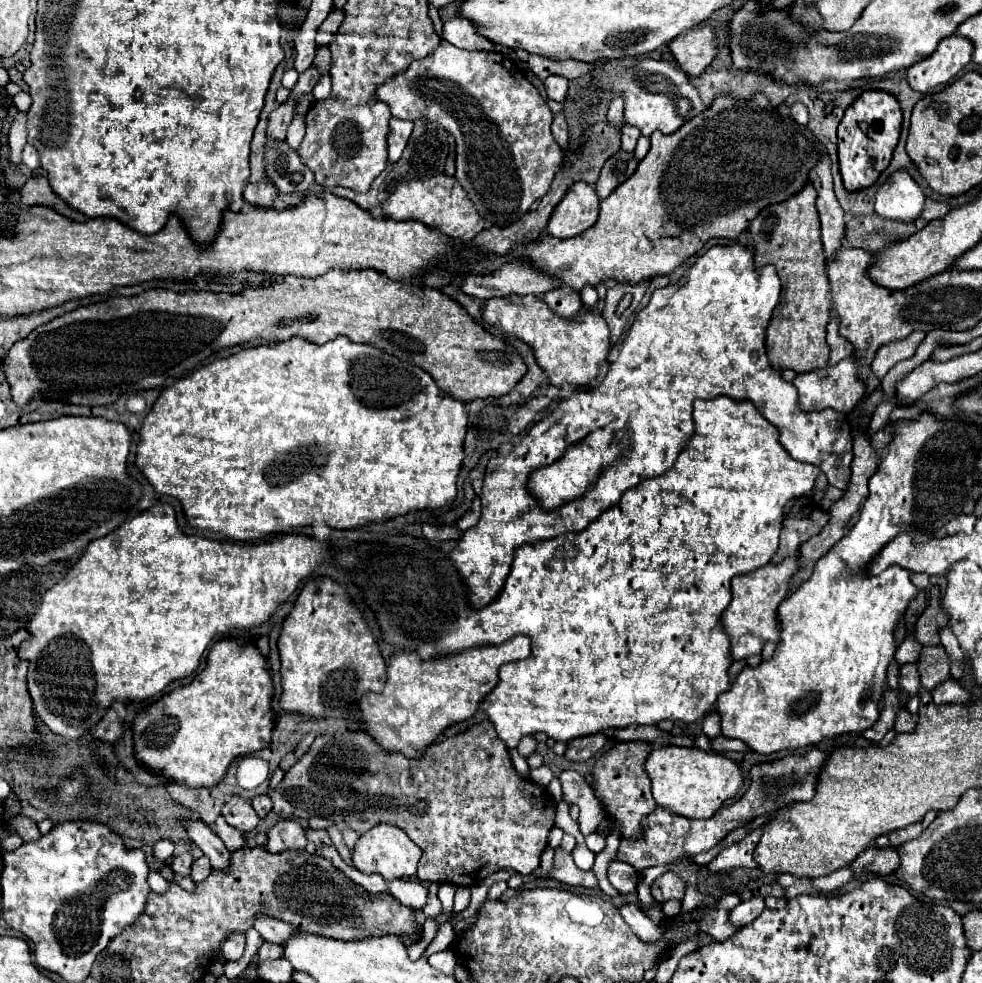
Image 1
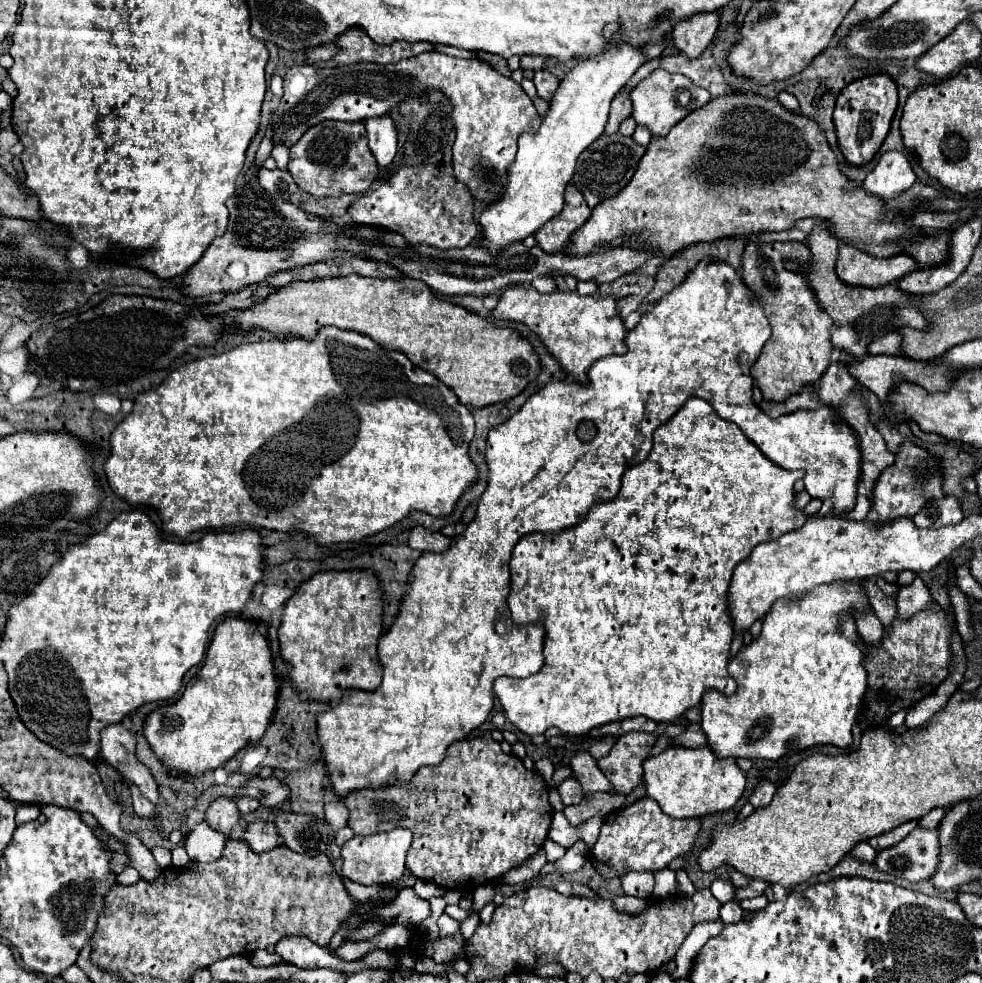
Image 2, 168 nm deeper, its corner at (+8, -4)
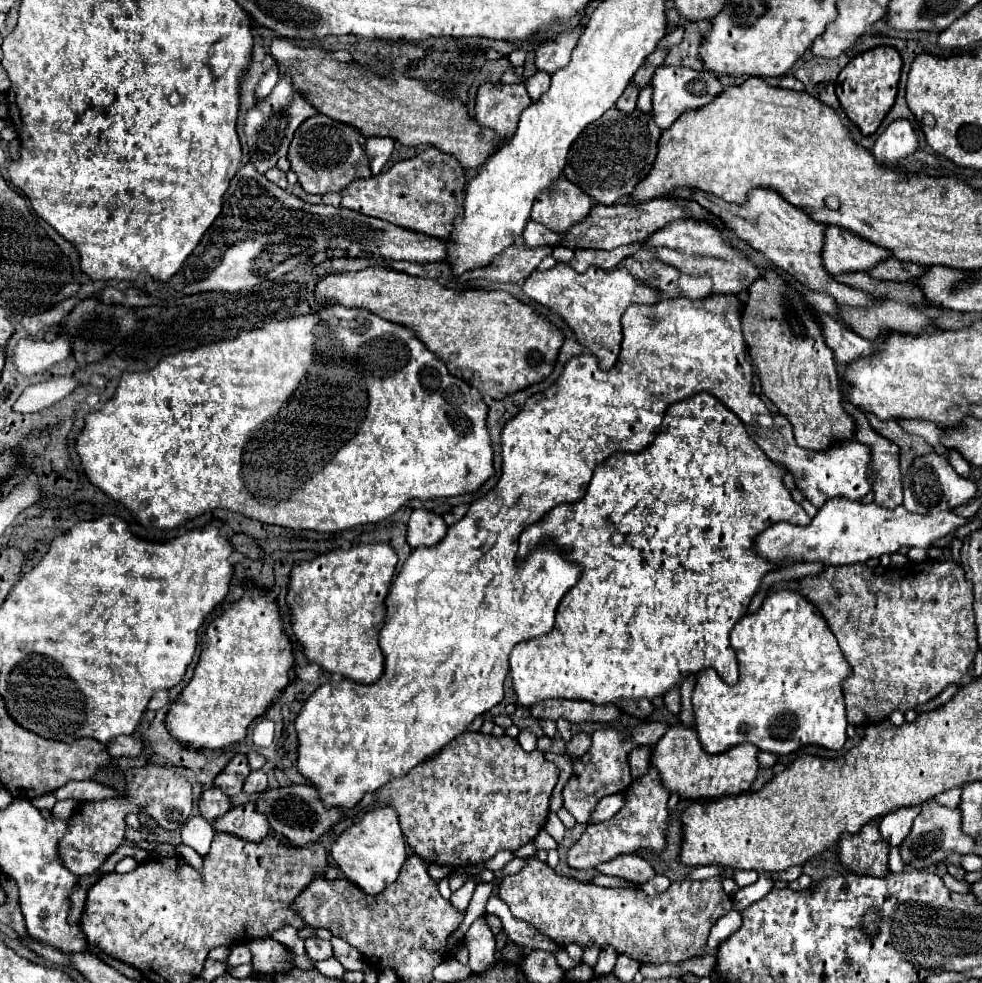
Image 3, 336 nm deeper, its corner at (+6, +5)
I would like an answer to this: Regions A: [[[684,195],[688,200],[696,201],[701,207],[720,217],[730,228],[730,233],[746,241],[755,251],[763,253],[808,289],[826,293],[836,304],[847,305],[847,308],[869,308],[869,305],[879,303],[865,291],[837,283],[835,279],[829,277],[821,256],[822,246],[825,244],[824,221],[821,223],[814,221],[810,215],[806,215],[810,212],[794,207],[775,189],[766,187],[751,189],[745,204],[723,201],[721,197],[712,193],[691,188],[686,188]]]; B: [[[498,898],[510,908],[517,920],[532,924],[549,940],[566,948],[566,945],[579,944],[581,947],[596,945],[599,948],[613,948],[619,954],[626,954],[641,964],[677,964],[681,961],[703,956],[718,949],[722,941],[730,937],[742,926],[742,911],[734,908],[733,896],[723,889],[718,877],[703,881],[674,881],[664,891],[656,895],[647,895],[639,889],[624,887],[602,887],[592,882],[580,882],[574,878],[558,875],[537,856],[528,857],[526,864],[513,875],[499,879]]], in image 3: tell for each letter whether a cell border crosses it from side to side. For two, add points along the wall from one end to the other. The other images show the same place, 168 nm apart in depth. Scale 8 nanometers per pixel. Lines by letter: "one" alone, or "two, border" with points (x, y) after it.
A: one
B: two, border (732, 909), (723, 913), (710, 926), (705, 953)

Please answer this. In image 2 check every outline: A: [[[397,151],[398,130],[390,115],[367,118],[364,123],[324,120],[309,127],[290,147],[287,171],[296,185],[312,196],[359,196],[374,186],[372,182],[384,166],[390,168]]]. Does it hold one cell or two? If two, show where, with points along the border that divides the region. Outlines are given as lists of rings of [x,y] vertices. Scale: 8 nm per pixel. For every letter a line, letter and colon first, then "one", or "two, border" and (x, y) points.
A: two, border (364, 123), (369, 149), (380, 169)

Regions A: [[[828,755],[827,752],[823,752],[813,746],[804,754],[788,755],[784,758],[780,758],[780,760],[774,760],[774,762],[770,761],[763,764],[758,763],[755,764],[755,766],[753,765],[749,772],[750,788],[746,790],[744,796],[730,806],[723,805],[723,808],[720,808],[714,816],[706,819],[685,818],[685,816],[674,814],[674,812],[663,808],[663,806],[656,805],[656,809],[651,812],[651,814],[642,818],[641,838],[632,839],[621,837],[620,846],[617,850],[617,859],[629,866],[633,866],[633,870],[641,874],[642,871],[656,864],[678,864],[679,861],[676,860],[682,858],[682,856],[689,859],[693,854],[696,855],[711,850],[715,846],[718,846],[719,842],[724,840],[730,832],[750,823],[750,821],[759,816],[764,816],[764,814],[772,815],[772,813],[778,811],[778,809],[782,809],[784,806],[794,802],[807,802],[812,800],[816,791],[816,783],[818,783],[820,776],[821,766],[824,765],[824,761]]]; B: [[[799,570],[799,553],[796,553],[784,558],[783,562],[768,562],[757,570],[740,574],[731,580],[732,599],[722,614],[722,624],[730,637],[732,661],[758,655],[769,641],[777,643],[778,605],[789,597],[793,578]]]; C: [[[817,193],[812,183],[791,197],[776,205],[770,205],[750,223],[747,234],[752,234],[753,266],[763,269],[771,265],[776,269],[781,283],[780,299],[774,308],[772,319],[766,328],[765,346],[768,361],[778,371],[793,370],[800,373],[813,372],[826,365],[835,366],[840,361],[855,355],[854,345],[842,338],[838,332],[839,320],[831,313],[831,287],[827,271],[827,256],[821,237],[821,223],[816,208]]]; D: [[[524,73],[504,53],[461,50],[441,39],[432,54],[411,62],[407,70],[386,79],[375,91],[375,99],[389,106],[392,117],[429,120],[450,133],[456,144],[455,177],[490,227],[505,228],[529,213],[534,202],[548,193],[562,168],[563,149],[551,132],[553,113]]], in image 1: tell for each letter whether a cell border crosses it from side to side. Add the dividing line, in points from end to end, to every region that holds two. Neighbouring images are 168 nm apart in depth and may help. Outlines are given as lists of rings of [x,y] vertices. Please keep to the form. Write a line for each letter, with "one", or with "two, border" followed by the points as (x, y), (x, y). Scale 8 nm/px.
A: one
B: one
C: two, border (832, 314), (826, 327), (825, 336), (829, 348), (828, 364)
D: one

